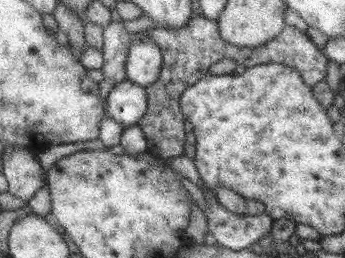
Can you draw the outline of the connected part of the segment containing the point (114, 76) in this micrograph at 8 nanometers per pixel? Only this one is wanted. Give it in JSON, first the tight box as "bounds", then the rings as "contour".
{"bounds":[100,20,131,85],"contour":[[[121,20],[112,21],[102,30],[103,64],[100,70],[103,73],[103,79],[111,80],[113,85],[126,79],[124,67],[130,38],[131,35],[123,28]]]}

